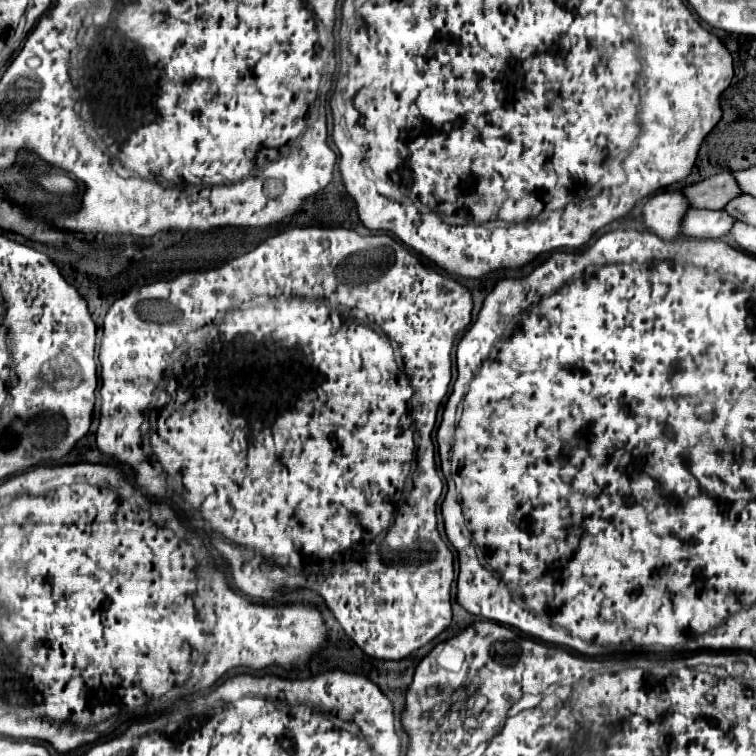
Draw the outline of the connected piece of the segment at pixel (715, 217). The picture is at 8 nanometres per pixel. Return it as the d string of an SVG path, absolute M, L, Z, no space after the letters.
M690 208L684 216L682 232L690 238L722 238L730 234L730 226L734 226L734 222L734 216L726 214L726 210Z

